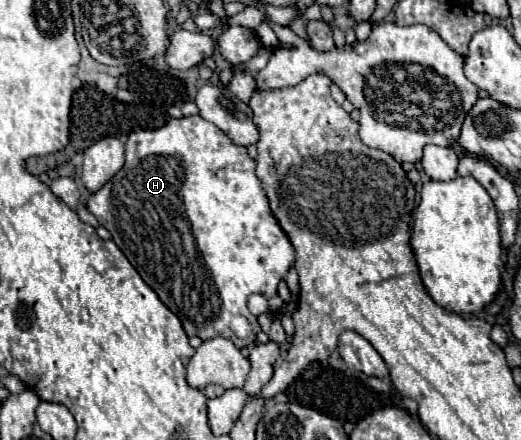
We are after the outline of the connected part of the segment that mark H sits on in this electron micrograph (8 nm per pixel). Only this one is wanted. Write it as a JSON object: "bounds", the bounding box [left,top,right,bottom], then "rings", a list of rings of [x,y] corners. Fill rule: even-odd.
{"bounds":[87,115,295,349],"rings":[[[201,115],[195,117],[183,117],[183,119],[169,119],[163,127],[159,129],[145,129],[145,131],[135,131],[129,135],[127,145],[125,145],[125,165],[121,167],[121,171],[109,181],[105,183],[97,193],[89,195],[87,201],[87,209],[97,217],[97,221],[113,235],[115,245],[125,253],[125,257],[129,259],[129,263],[137,269],[137,273],[141,275],[141,279],[157,293],[157,297],[179,317],[179,321],[183,323],[183,329],[189,337],[197,335],[203,341],[213,339],[213,337],[227,337],[231,339],[239,349],[243,347],[251,347],[255,343],[257,333],[261,331],[257,317],[249,313],[247,309],[247,299],[253,293],[261,293],[265,299],[277,295],[277,285],[285,279],[287,271],[293,267],[295,263],[295,249],[291,247],[287,235],[283,233],[283,229],[279,227],[277,219],[273,217],[269,203],[267,203],[267,195],[263,195],[261,183],[255,175],[255,161],[247,155],[245,147],[233,145],[231,139],[227,139],[227,135],[223,135],[213,123],[207,123]],[[235,315],[245,315],[249,319],[249,323],[253,325],[253,335],[249,335],[247,339],[239,339],[233,335],[233,331],[229,329],[229,323]]]}

